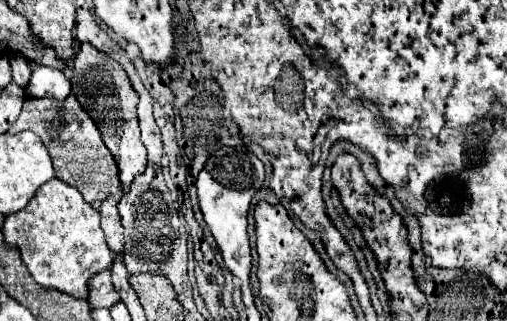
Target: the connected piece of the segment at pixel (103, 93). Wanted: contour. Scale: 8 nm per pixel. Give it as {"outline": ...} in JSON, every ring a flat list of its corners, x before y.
{"outline":[[85,42,79,46,79,52,75,56,71,84,73,84,73,94,79,98,79,104,93,118,93,122,97,124,101,132,105,146,111,150,117,162,117,168,119,168,121,190,123,194,127,194,133,178,143,174,143,170,147,168,147,152,141,142,139,122,137,122,139,98,135,90,131,88,125,70,115,60,111,60,107,54,95,50,91,44]]}

